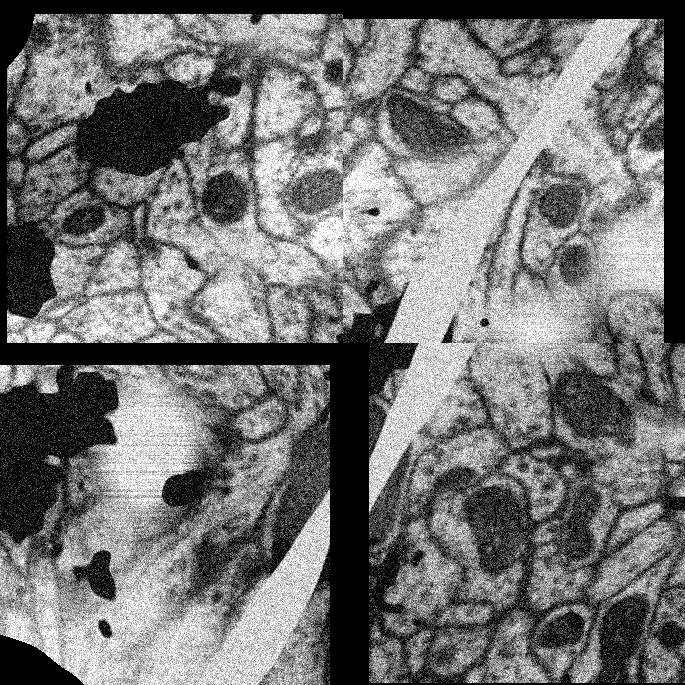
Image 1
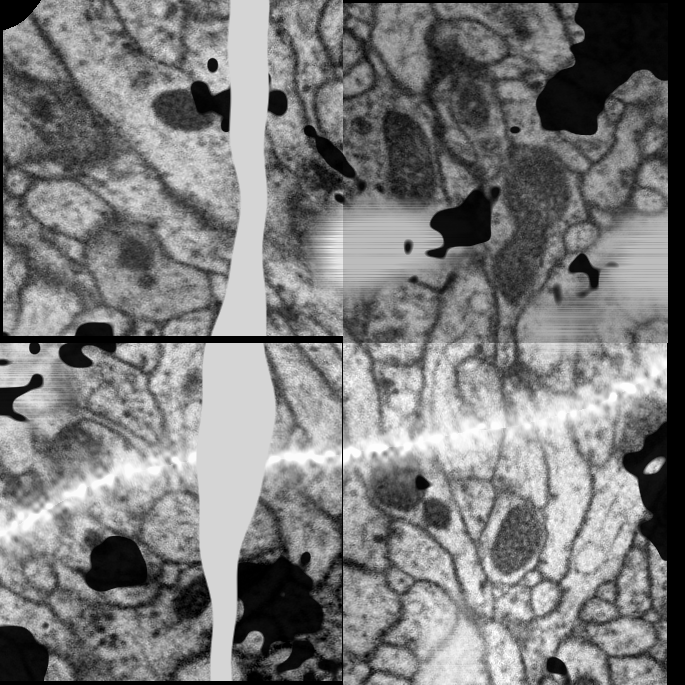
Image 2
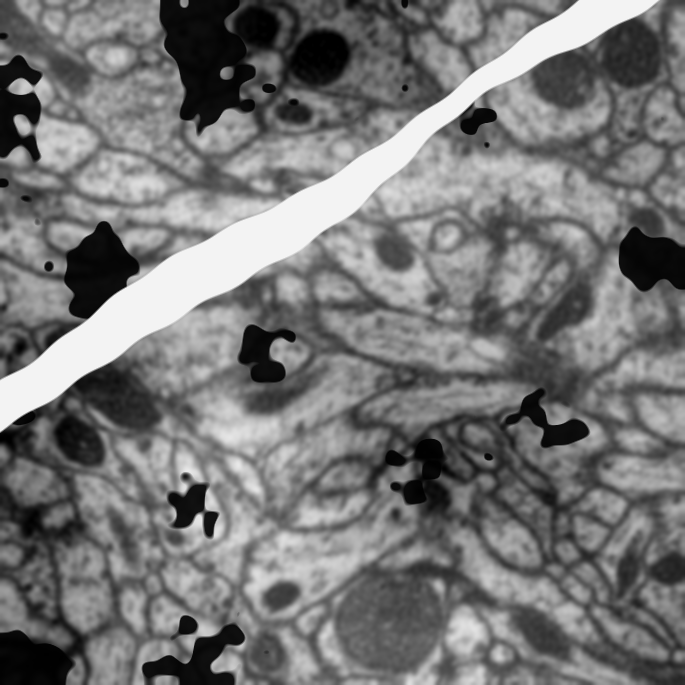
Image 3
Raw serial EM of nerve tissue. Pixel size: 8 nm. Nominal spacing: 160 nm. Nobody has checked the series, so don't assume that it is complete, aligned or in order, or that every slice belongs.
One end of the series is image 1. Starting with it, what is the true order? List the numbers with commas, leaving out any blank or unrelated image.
1, 2, 3

